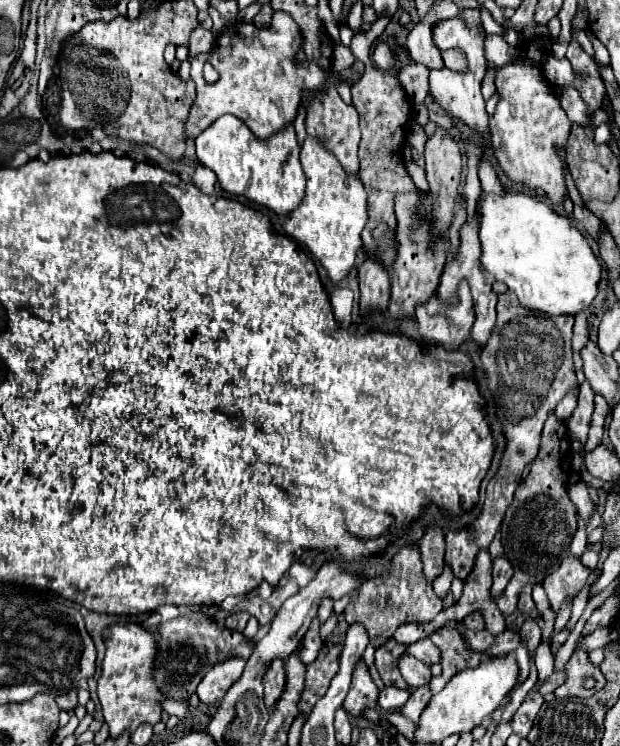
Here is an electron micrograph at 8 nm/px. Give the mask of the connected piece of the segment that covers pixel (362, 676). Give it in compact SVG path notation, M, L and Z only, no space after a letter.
M360 660L360 664L356 664L354 674L352 674L352 688L344 700L346 710L354 716L360 716L364 708L374 708L378 700L378 688L368 672L368 666L364 664L364 660Z

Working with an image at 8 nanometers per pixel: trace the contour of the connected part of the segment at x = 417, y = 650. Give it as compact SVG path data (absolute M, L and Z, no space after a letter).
M424 638L424 640L418 640L418 642L410 644L408 650L406 650L406 654L416 656L418 660L422 660L422 662L428 664L428 666L430 666L430 664L440 664L440 662L442 662L440 648L436 648L436 646L432 644L430 638Z

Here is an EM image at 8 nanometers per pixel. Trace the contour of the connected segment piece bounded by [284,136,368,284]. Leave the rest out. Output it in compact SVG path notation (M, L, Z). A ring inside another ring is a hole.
M306 138L300 152L302 168L308 178L306 196L302 204L288 214L284 222L284 232L306 246L312 256L326 268L330 280L338 284L344 280L354 268L356 254L362 250L360 232L368 220L366 208L366 190L358 178L358 174L346 174L340 162L322 148L314 138Z

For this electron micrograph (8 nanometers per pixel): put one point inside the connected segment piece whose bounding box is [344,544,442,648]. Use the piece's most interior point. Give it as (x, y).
(403, 595)

